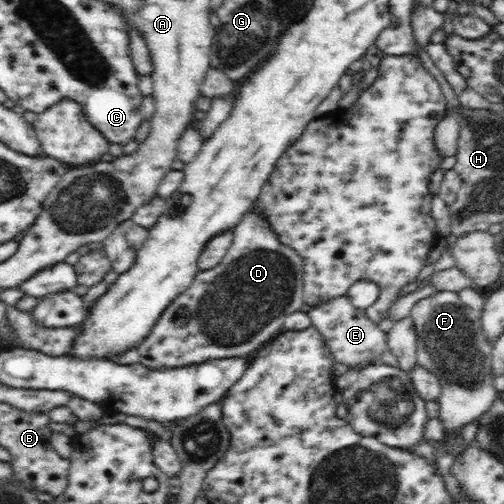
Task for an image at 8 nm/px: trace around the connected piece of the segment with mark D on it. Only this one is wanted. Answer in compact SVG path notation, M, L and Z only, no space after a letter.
M252 208L240 219L232 233L232 244L222 262L214 268L198 271L192 284L160 315L151 334L138 343L138 362L146 368L180 368L202 364L208 359L251 356L263 344L284 331L284 318L299 311L305 304L302 282L304 261L294 249L280 243L268 220Z

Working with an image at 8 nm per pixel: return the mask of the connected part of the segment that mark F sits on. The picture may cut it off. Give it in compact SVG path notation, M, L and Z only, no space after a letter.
M436 292L420 299L411 309L412 322L416 330L417 349L416 362L429 370L439 380L441 386L439 398L439 419L441 420L445 438L452 438L462 426L481 417L490 410L497 399L498 392L494 388L494 374L491 367L493 347L482 331L481 311L472 310L462 303L456 292Z

